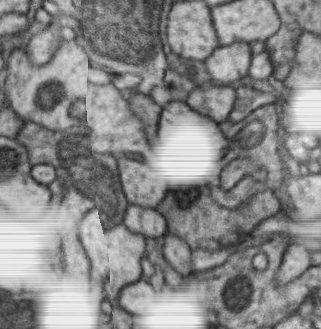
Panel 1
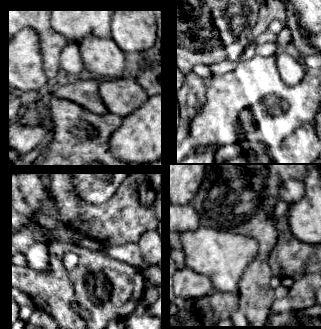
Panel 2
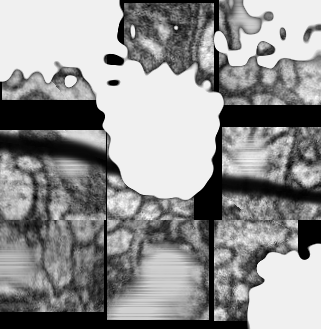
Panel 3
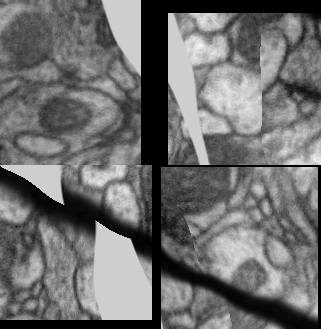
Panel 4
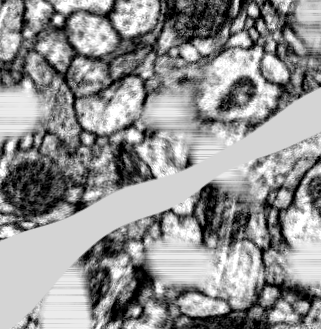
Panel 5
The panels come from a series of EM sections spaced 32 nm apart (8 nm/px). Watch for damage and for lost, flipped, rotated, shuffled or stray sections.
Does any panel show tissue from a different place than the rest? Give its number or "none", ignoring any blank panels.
none

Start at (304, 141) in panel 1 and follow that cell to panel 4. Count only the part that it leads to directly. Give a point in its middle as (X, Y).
(24, 272)

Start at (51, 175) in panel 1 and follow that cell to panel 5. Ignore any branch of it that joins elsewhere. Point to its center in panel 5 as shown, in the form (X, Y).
(282, 199)

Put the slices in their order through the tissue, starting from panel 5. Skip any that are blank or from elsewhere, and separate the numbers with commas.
5, 4, 3, 2, 1

